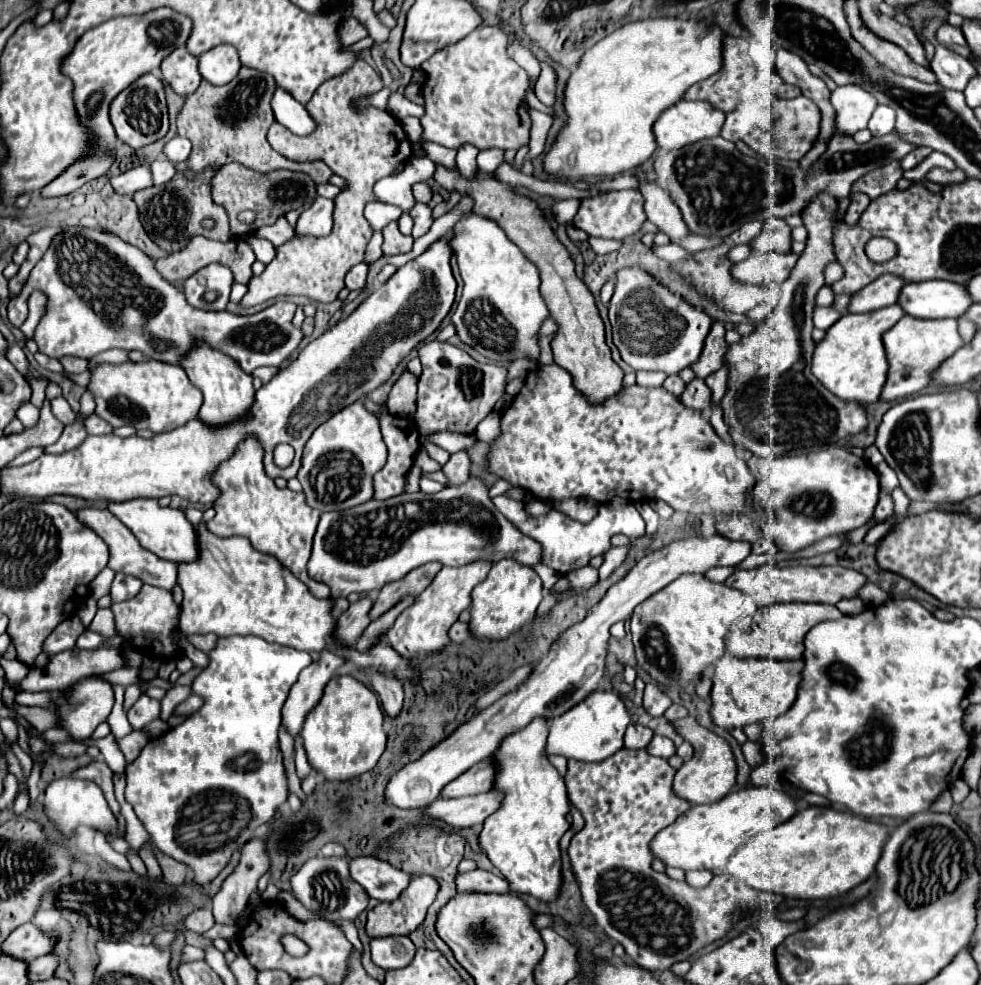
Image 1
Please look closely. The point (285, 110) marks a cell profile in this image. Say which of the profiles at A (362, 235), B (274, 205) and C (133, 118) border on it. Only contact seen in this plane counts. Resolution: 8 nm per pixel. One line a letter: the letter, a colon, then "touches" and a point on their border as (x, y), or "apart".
A: touches (295, 133)
B: apart
C: apart

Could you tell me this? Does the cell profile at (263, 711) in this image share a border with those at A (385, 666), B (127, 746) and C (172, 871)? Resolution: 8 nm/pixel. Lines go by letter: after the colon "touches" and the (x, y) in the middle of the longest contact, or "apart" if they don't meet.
A: touches (266, 641)
B: touches (139, 753)
C: touches (172, 858)

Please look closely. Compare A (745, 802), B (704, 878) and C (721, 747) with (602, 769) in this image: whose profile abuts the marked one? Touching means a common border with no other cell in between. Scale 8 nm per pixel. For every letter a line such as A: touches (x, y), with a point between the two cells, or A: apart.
A: touches (664, 828)
B: touches (698, 887)
C: touches (676, 792)

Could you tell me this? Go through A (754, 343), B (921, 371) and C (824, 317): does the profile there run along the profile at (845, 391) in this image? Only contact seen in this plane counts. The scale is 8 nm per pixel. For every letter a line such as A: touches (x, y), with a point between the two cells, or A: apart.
A: touches (824, 385)
B: touches (886, 354)
C: touches (833, 323)

